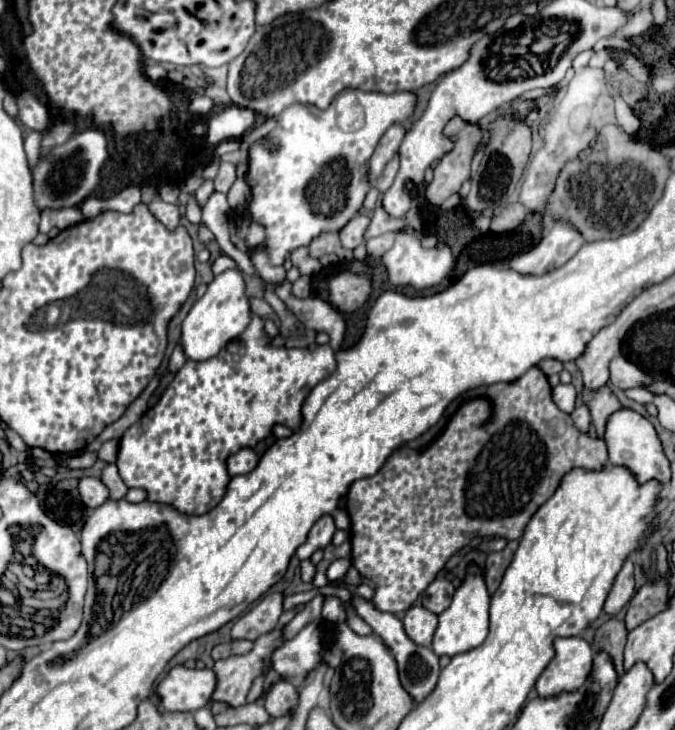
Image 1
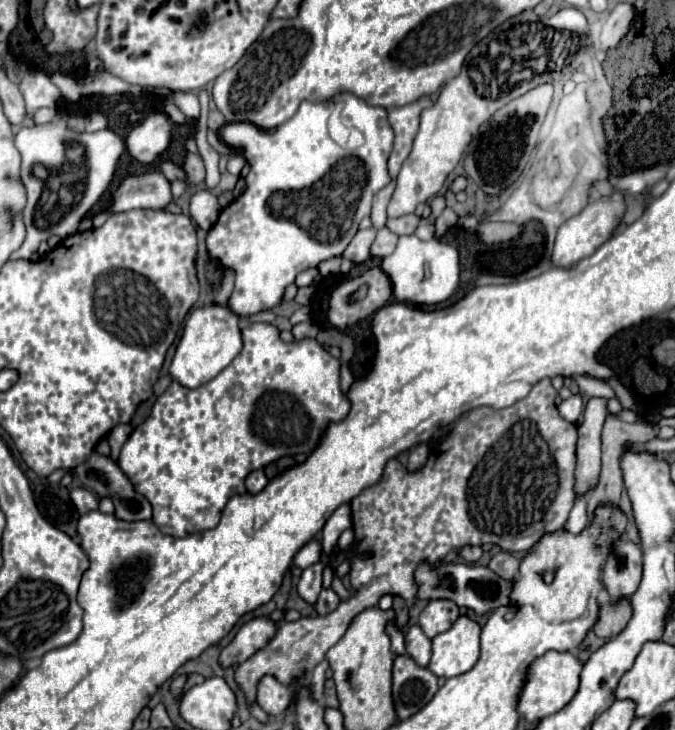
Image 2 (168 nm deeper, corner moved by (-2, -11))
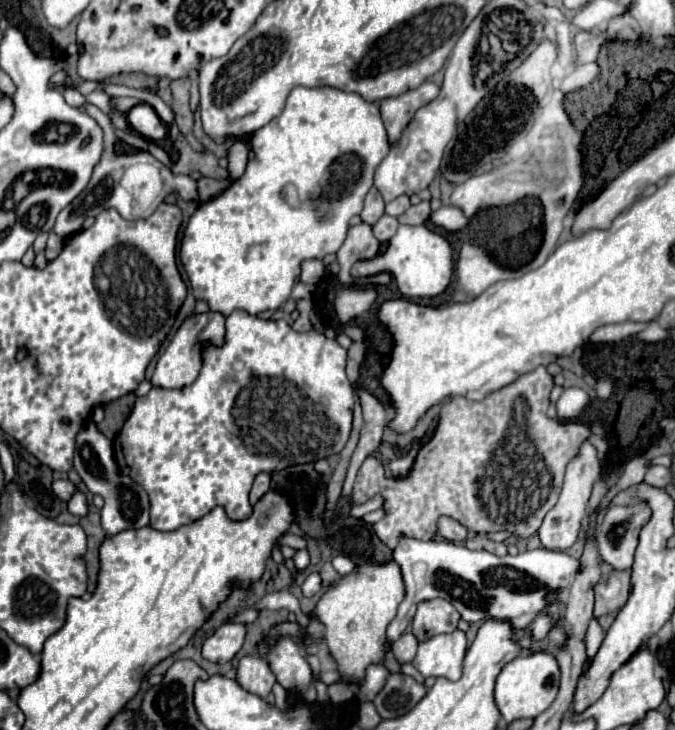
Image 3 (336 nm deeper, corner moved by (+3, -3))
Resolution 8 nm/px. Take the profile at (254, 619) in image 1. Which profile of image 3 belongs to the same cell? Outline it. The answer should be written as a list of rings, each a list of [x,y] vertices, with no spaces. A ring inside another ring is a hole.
[[[222,624],[202,646],[202,656],[216,664],[230,662],[242,648],[246,638],[246,624]]]

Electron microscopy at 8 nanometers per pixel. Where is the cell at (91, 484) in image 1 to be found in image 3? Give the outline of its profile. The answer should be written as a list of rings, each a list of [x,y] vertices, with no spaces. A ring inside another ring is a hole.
[[[54,480],[52,490],[54,490],[54,494],[56,494],[60,500],[68,502],[68,500],[72,498],[72,494],[76,492],[76,486],[74,486],[74,482],[70,482],[70,480]]]

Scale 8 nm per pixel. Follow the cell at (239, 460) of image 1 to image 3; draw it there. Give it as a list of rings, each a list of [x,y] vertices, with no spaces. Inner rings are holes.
[[[260,472],[256,478],[254,478],[254,484],[252,484],[252,490],[250,490],[250,502],[254,504],[264,492],[270,490],[270,474],[266,472]]]

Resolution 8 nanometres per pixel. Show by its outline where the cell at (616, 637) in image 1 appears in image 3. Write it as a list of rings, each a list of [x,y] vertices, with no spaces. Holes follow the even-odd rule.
[[[604,568],[602,576],[608,580],[602,580],[596,588],[596,618],[618,612],[626,604],[630,592],[630,572],[614,572],[612,568]]]

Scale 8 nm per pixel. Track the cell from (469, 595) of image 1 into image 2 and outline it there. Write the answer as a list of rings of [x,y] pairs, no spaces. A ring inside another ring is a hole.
[[[461,616],[447,632],[433,638],[433,656],[427,668],[439,678],[453,678],[469,672],[479,660],[481,628]]]

